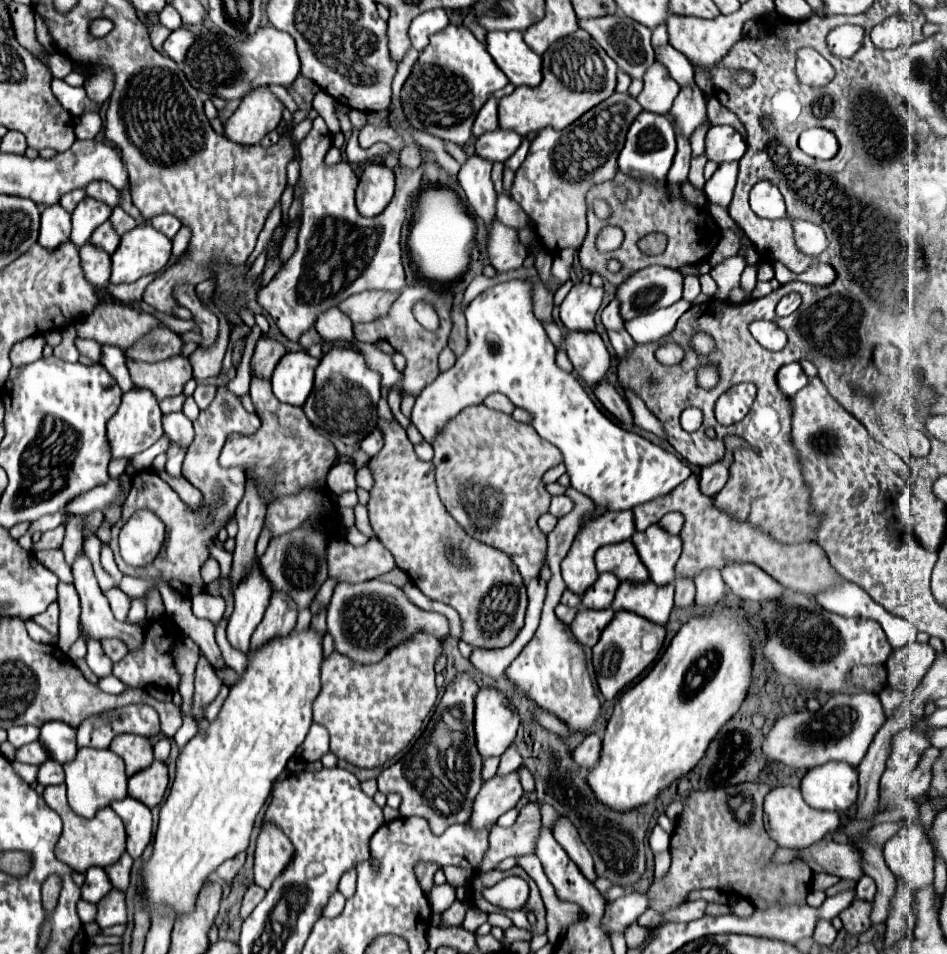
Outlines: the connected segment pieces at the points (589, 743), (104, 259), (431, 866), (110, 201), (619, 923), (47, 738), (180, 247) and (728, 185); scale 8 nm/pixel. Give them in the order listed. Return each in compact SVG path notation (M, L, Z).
M590 734L582 740L582 744L572 754L578 766L594 768L596 762L600 760L600 750L602 750L602 738L598 734Z
M90 242L80 248L82 270L90 284L94 284L100 292L106 292L108 278L110 278L110 254L94 248Z
M418 863L415 866L416 878L418 878L418 882L420 882L420 886L426 894L430 894L430 888L434 886L432 878L434 878L438 869L440 869L440 866L434 863Z
M96 182L96 184L88 184L86 188L86 194L92 196L94 200L100 200L112 208L120 206L120 200L122 200L122 192L112 188L112 184L108 182Z
M630 892L618 900L614 900L612 904L608 904L604 918L602 918L602 928L610 934L612 930L620 930L624 932L628 924L636 922L636 918L648 908L648 896L646 894L638 894L638 892Z
M48 722L40 726L38 742L46 748L52 760L66 764L76 756L76 730L60 722Z
M182 226L172 240L172 256L180 256L188 247L191 233L190 229Z
M724 162L718 166L718 170L712 174L712 178L704 186L704 194L710 202L728 206L732 200L732 190L738 176L738 162Z

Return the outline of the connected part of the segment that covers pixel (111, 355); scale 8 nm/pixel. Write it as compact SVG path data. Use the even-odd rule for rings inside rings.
M102 346L102 358L100 358L100 364L108 370L108 374L118 380L118 386L128 392L134 384L130 380L130 374L128 374L128 366L126 366L126 358L124 358L124 352L116 346Z

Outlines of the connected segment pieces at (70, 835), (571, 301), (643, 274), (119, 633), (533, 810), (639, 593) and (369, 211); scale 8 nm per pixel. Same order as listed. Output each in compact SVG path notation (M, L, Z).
M58 784L58 786L48 786L42 794L44 802L62 818L64 822L64 830L62 836L56 844L56 858L62 860L64 864L68 864L72 870L76 872L86 872L92 866L112 866L118 862L118 858L122 856L122 852L126 850L126 832L122 826L120 816L116 816L116 812L112 812L110 808L102 808L94 818L82 818L76 812L72 812L72 808L66 802L66 786Z
M578 282L572 286L560 306L560 318L568 330L594 330L594 316L602 304L604 288Z
M648 266L628 276L616 290L620 316L632 320L640 314L672 306L682 298L684 276L664 266Z
M80 550L80 554L76 556L74 564L72 564L72 576L74 576L74 588L80 596L80 602L82 602L82 616L80 616L80 624L84 628L84 632L88 632L88 638L96 638L96 640L102 640L102 638L118 638L122 640L126 646L128 646L128 652L134 652L136 648L142 646L144 642L144 632L142 628L130 624L122 624L114 618L110 606L108 606L108 600L106 596L102 594L100 586L98 586L98 580L94 576L94 570L92 570L92 562L90 558L84 554L84 550Z
M528 802L514 826L502 828L494 826L490 832L490 850L482 862L480 872L488 872L496 868L508 856L528 856L536 854L536 840L540 836L540 804Z
M622 582L616 590L612 608L614 612L626 610L654 624L664 626L674 608L674 584L656 586L654 582L644 582L644 584Z
M384 164L364 168L356 188L356 208L362 216L378 216L394 196L394 172Z

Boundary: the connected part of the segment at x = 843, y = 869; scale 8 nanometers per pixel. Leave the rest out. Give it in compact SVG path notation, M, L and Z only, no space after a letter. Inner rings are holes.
M822 838L816 844L800 852L800 860L806 862L812 872L834 874L842 880L860 880L862 868L858 860L858 850L852 844L838 844L834 840Z

